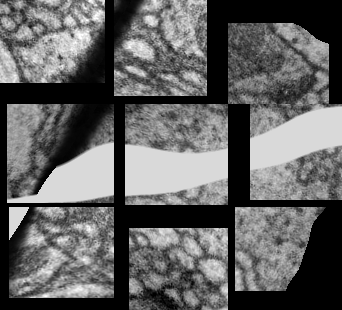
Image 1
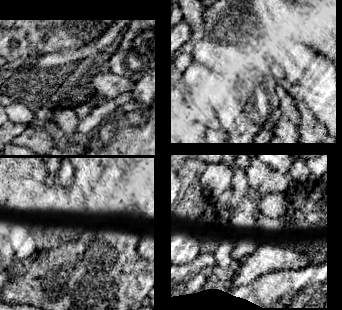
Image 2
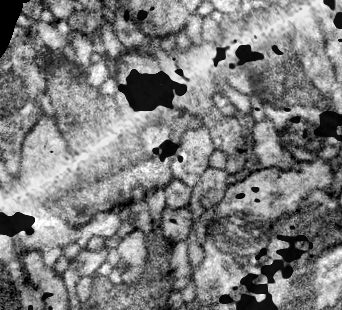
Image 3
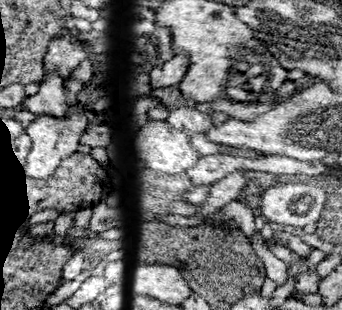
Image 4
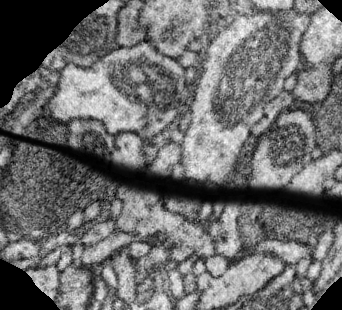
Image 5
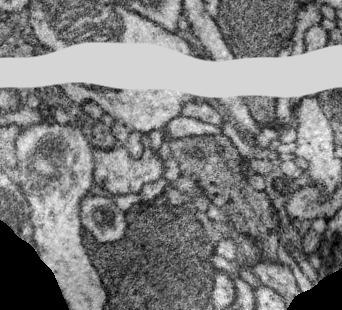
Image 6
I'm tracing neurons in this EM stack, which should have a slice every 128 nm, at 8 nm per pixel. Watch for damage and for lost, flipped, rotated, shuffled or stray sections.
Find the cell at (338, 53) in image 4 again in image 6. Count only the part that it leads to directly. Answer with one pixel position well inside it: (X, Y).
(6, 98)

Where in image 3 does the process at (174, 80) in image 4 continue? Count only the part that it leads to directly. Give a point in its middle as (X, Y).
(267, 150)

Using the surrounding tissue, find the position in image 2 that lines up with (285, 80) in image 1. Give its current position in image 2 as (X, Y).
(35, 273)

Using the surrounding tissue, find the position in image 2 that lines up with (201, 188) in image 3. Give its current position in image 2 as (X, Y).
(206, 128)

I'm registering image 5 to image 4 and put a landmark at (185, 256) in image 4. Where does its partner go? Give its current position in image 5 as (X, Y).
(263, 217)

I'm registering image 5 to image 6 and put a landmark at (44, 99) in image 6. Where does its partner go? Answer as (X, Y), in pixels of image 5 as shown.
(189, 58)

